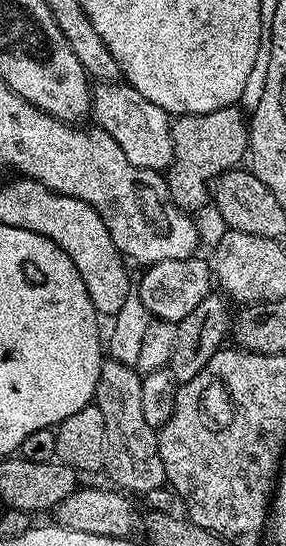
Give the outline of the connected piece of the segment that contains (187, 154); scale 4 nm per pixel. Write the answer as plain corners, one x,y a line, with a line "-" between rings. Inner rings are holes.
229,105
220,111
211,113
188,113
179,116
170,126
171,141
174,144
174,161
171,162
165,174
166,189
169,200
177,209
185,209
187,213
197,214
197,209
209,206
212,201
212,186
214,181
229,169
241,166
250,148
250,126
248,117
238,105

